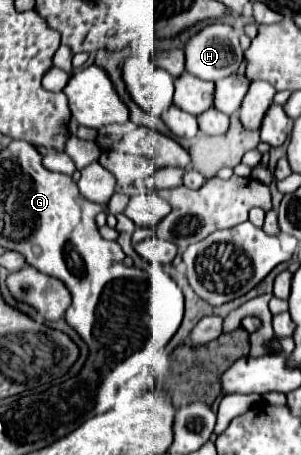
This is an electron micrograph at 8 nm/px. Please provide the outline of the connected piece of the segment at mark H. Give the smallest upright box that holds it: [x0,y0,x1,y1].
[184,23,244,83]

